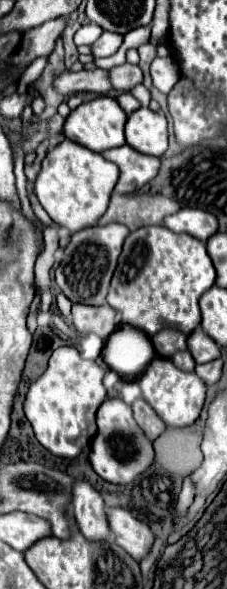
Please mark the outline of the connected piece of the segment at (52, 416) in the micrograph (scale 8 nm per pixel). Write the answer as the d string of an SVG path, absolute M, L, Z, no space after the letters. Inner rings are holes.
M59 347L49 359L47 371L31 383L25 397L25 415L35 431L37 441L53 455L73 459L95 437L95 413L107 397L103 385L105 367L97 361L83 359L75 347Z

